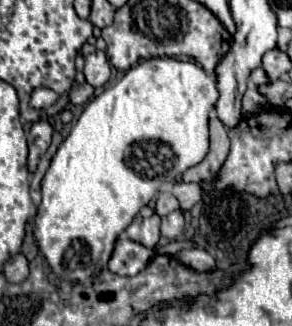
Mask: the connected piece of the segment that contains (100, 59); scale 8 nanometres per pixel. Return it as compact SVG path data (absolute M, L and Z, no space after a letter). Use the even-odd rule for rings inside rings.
M95 50L93 54L85 56L85 78L91 86L103 86L111 76L111 66L103 50Z

